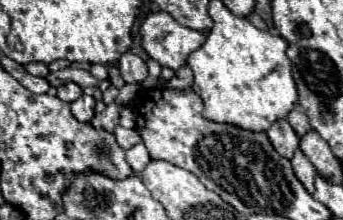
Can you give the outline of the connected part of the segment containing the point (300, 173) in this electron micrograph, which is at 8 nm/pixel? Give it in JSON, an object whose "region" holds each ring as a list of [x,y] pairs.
{"region":[[[298,149],[292,157],[292,167],[296,177],[302,181],[302,185],[306,187],[308,193],[314,193],[314,177],[316,177],[316,169],[314,165],[308,161],[308,157]]]}

